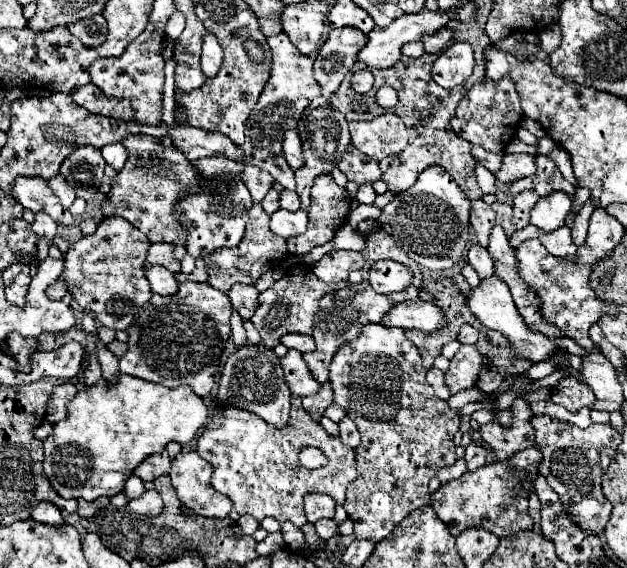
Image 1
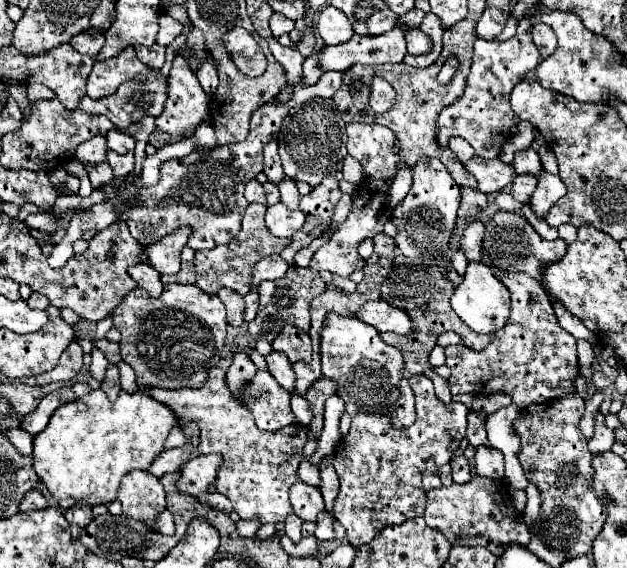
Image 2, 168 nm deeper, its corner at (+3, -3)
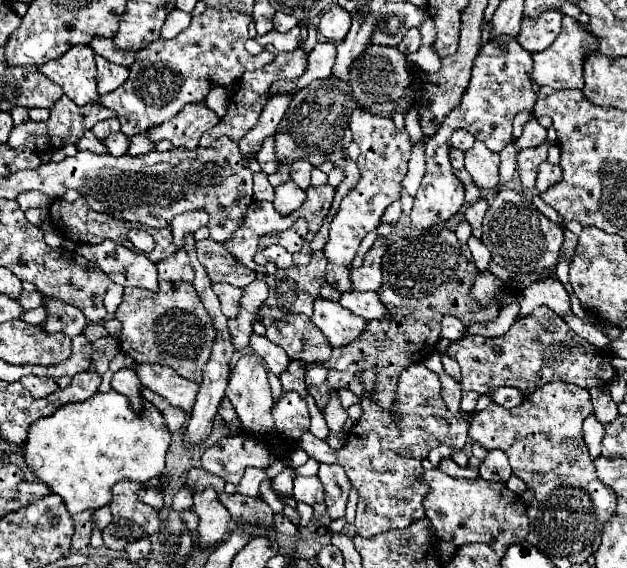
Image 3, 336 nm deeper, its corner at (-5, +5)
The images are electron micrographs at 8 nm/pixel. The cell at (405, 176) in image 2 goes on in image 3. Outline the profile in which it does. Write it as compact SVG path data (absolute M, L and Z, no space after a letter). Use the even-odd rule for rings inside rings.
M408 111L408 113L404 115L404 119L406 119L406 131L408 131L408 135L410 135L412 145L418 145L418 143L422 141L424 133L422 133L422 127L420 127L420 123L418 123L416 111Z

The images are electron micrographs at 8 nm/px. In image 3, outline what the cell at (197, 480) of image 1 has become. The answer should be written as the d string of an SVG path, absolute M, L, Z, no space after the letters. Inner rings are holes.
M250 435L224 437L212 447L204 449L200 467L212 475L222 477L230 483L240 483L246 467L270 467L272 455L266 451L266 443L256 441Z

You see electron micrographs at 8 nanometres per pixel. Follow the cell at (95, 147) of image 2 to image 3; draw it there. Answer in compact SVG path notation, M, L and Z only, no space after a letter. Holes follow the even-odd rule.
M106 119L106 121L96 123L96 125L92 127L92 131L94 131L94 135L96 135L100 141L104 141L110 133L120 131L120 123L118 123L118 119Z

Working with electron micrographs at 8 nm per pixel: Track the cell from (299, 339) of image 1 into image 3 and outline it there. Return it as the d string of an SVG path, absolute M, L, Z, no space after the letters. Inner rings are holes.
M286 315L278 323L272 323L266 337L280 345L290 359L302 359L306 363L320 363L330 359L330 343L322 331L306 315Z

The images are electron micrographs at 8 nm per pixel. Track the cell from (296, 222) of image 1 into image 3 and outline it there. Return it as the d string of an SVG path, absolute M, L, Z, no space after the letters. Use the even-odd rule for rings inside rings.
M288 181L288 183L282 183L280 187L276 187L276 197L272 203L280 215L290 215L302 207L304 199L306 199L306 193Z

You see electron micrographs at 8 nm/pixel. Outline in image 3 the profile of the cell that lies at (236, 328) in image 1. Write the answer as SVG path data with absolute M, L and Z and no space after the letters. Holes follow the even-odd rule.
M248 353L248 355L238 359L238 363L234 365L234 369L230 373L226 397L234 405L238 417L242 419L242 425L246 427L246 431L252 431L256 435L276 433L274 431L274 421L270 419L270 407L274 405L274 399L272 399L270 385L268 385L268 379L266 379L266 369L262 365L262 359L258 359L258 355Z

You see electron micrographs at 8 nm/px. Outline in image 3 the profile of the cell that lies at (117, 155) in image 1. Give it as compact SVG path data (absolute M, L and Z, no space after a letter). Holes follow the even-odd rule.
M142 133L142 135L132 137L130 141L132 141L132 143L130 143L130 147L128 147L128 153L126 153L126 155L134 155L134 157L138 157L138 155L150 153L150 151L154 149L154 145L146 139L146 135L144 135L144 133Z

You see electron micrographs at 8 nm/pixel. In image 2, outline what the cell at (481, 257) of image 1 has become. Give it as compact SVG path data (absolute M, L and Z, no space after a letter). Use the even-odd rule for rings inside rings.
M478 219L468 221L462 241L460 241L460 247L470 261L482 259L482 235L484 235L484 223Z

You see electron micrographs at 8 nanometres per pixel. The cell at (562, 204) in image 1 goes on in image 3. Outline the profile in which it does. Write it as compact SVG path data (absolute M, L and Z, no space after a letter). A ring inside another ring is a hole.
M542 163L542 167L538 169L538 179L536 179L536 189L540 193L544 193L548 187L556 185L562 181L562 167L560 165L552 165L552 163Z

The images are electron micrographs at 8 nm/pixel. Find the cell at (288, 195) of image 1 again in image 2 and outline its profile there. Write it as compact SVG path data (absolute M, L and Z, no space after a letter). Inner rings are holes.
M284 177L282 183L278 183L278 189L280 189L280 195L282 195L282 203L284 203L288 209L298 209L300 193L298 193L296 181L290 179L290 177Z

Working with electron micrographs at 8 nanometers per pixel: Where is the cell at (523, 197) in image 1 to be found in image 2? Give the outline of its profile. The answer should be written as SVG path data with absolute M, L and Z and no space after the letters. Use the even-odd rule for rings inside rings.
M516 175L512 181L512 197L520 203L528 203L530 195L534 193L536 177L534 175Z

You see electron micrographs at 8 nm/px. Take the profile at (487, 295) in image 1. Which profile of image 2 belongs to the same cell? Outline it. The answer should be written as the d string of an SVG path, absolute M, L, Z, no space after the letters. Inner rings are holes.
M482 261L468 263L464 281L458 285L458 289L452 295L452 309L456 311L456 315L466 325L470 325L472 331L486 333L486 331L498 331L498 327L506 325L508 307L510 307L510 293L502 285L502 281L492 273L492 269L486 267Z

